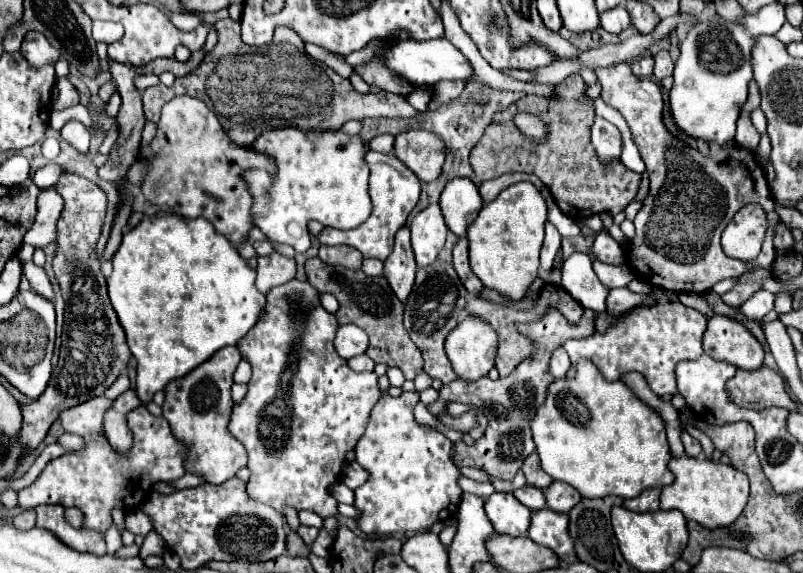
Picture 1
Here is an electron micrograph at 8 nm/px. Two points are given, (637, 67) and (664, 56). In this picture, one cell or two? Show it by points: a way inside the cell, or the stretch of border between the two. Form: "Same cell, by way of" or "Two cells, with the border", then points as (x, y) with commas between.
Two cells, with the border (653, 77), (653, 70), (655, 67), (654, 56)

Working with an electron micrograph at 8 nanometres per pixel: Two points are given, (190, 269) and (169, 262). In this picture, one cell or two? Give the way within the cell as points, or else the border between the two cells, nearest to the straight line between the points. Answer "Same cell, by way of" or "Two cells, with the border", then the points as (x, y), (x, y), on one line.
Same cell, by way of (179, 266)

